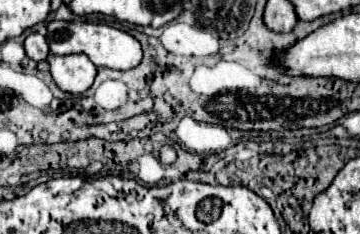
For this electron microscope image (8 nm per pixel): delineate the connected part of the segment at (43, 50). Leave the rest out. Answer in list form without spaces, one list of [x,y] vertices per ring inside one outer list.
[[[29,33],[25,37],[25,51],[33,61],[43,61],[49,55],[49,47],[47,41],[41,33]]]

